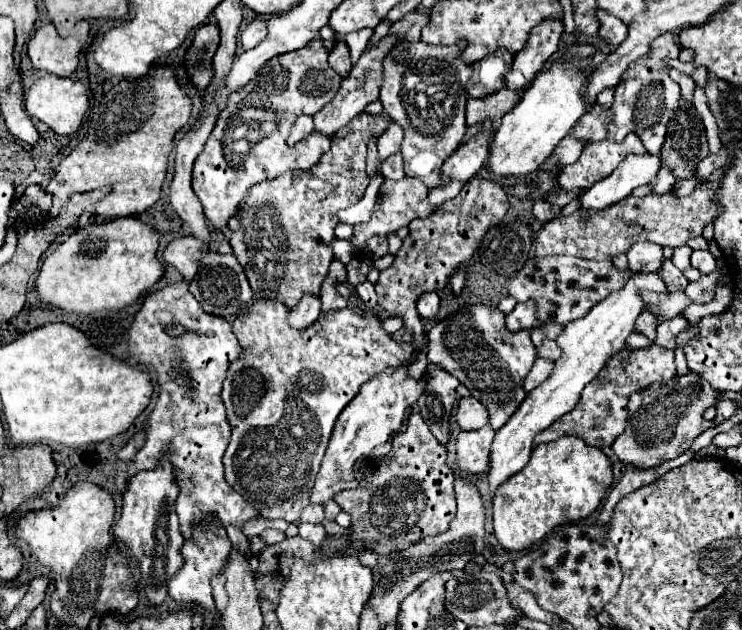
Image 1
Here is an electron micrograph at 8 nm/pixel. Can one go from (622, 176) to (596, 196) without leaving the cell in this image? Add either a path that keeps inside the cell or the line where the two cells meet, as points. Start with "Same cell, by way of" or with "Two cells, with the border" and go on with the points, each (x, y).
Same cell, by way of (612, 195)

